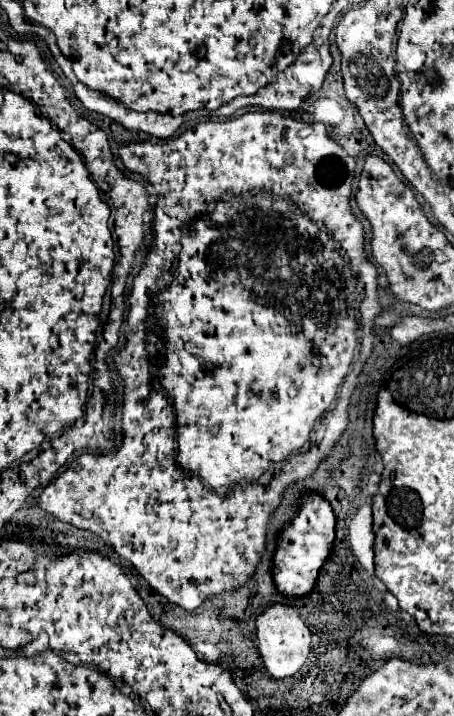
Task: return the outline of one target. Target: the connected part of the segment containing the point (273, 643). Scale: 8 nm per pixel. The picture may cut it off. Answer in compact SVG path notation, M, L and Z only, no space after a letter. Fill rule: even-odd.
M282 603L268 605L256 617L256 635L258 635L258 653L264 661L266 671L274 679L290 677L304 665L310 651L310 629L302 621L300 609L296 605L282 605Z

